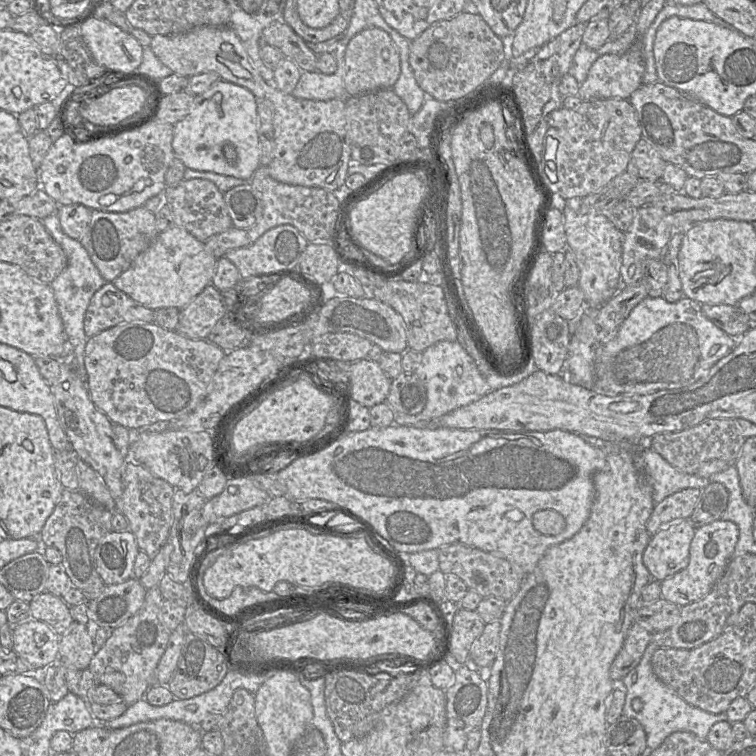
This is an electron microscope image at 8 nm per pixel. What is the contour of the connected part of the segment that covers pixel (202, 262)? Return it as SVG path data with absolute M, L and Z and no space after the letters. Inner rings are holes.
M174 225L158 233L155 240L112 283L151 310L182 309L207 285L212 284L217 260L207 251L204 242L197 240L184 228Z

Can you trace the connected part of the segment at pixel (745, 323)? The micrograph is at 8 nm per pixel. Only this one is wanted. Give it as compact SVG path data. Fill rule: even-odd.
M702 304L703 314L730 336L739 339L751 327L751 320L738 305Z

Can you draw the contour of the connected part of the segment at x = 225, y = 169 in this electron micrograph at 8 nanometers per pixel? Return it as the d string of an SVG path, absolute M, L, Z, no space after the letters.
M219 79L206 92L196 95L189 114L174 124L172 148L175 157L179 158L186 168L250 181L260 166L256 97L245 87Z

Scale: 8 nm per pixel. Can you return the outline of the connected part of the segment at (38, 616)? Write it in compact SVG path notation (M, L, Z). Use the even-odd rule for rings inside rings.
M43 592L30 602L32 619L48 624L58 635L63 635L73 624L70 606L61 597Z

